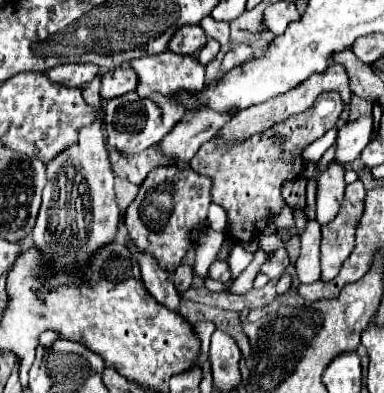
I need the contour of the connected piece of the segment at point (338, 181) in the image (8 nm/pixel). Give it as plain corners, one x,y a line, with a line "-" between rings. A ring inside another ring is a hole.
305,162
303,178
317,180
317,222
327,224
335,218
343,196
345,196
345,182
343,182
343,166
331,162
325,170
319,170
317,162

